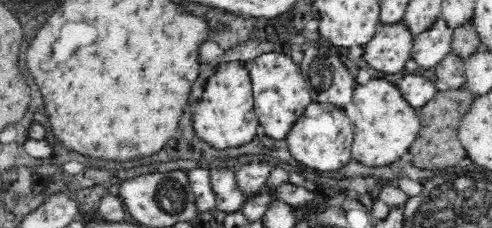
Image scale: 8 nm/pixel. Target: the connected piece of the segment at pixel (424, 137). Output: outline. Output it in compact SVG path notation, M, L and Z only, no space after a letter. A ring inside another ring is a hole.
M464 85L457 89L439 90L431 97L431 101L427 101L423 107L416 109L421 120L421 127L418 136L411 143L410 152L413 155L412 161L417 167L443 169L447 165L457 165L463 157L467 157L465 149L461 147L457 139L457 123L465 117L474 99L475 95ZM445 129L447 129L447 135L445 135Z

